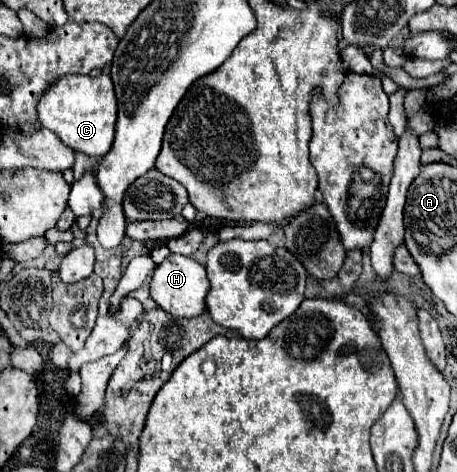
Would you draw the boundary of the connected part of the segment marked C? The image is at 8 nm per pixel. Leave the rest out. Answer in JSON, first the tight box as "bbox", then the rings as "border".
{"bbox":[37,73,117,157],"border":[[[73,73],[59,77],[41,95],[41,101],[37,105],[37,121],[41,127],[57,133],[61,143],[69,145],[73,151],[81,151],[91,157],[103,157],[111,149],[117,121],[117,99],[111,77]]]}

